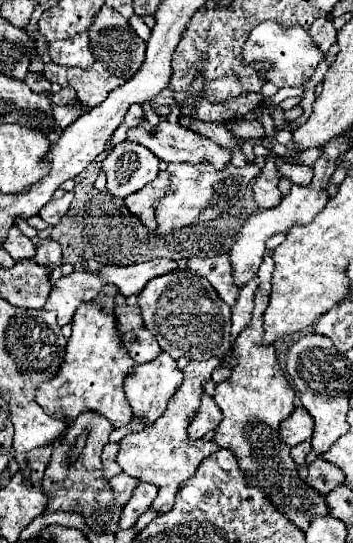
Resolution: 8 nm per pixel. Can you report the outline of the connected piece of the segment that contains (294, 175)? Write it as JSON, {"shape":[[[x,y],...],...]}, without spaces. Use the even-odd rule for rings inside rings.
{"shape":[[[285,162],[285,164],[279,166],[279,174],[289,178],[293,184],[299,184],[299,186],[307,186],[313,180],[313,168],[311,166],[303,166],[303,164]]]}

